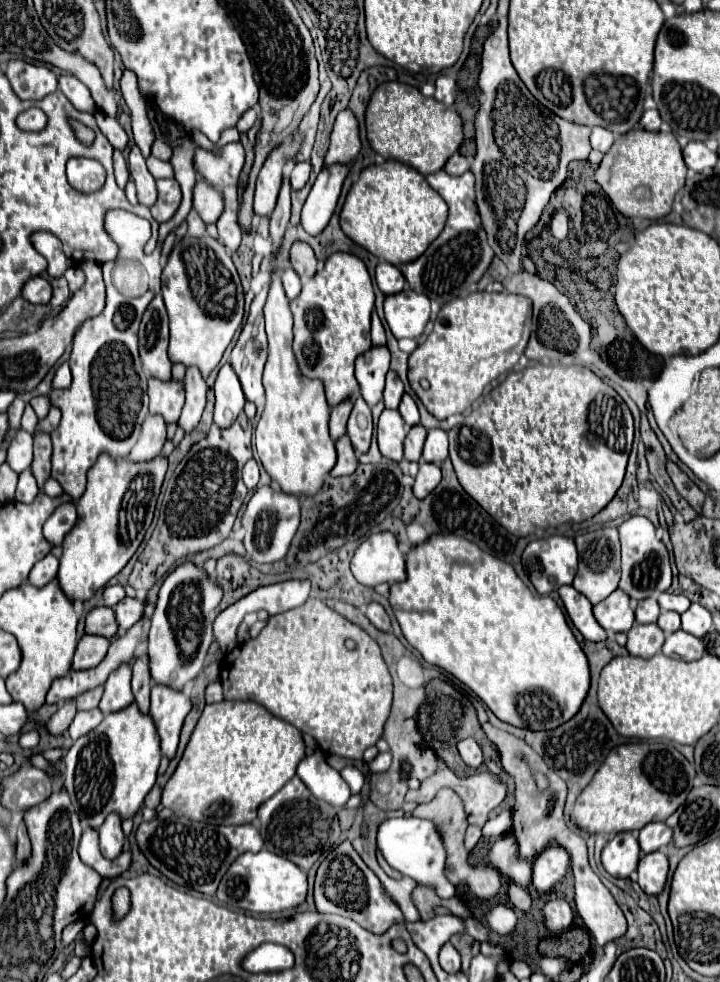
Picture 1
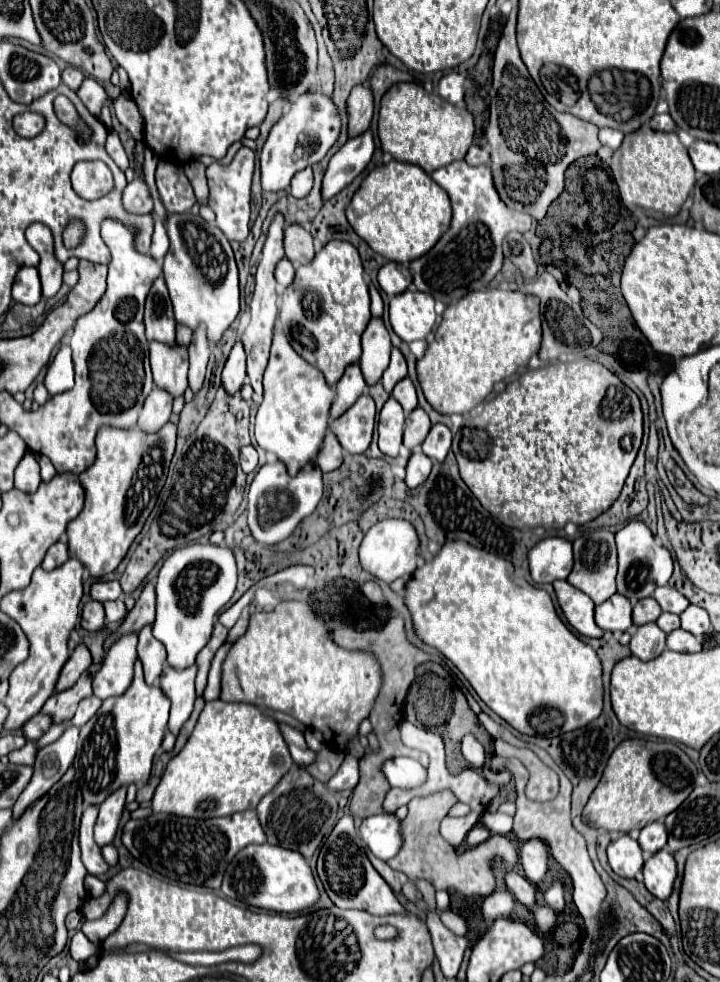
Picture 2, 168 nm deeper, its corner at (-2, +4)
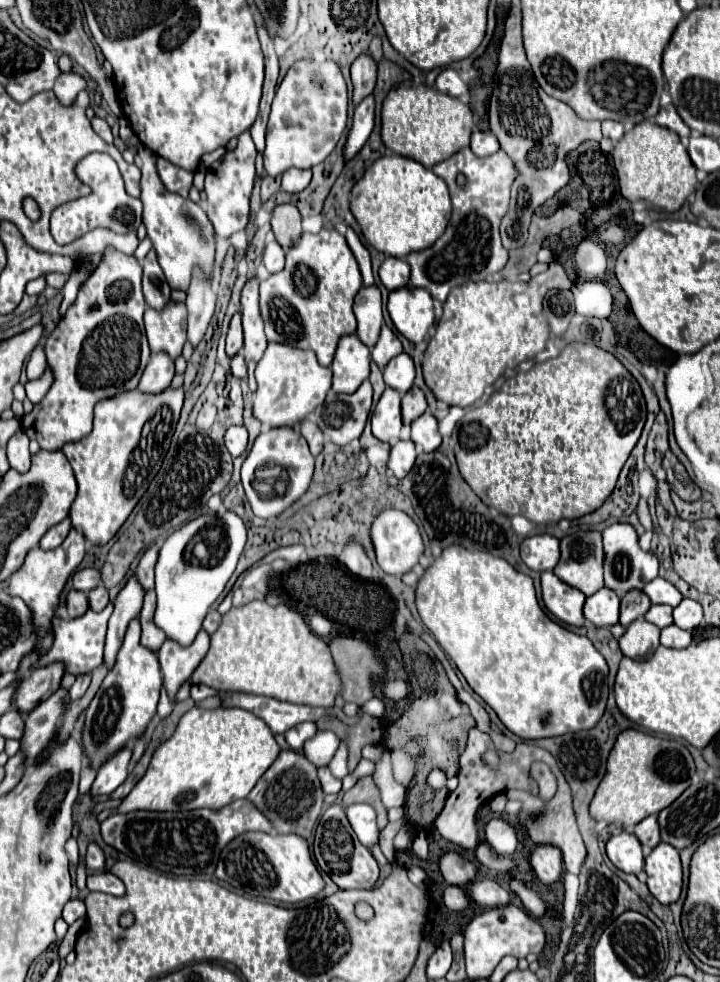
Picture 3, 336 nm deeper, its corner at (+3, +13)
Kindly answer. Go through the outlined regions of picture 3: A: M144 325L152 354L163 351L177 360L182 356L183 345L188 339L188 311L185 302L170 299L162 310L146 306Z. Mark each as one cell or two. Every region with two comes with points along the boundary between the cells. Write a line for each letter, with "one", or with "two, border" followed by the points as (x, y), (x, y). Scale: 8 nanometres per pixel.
A: one

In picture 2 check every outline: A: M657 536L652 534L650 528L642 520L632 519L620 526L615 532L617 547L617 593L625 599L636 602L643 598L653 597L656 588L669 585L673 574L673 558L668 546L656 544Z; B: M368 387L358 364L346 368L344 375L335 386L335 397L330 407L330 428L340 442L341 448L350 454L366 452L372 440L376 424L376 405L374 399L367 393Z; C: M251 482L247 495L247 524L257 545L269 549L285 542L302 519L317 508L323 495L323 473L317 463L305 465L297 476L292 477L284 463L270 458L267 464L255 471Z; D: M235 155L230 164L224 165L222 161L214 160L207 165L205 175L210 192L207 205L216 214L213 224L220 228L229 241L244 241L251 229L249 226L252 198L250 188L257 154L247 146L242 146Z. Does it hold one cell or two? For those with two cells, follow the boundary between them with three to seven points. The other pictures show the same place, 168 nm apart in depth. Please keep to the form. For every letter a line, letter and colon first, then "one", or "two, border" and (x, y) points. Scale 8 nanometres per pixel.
A: one
B: two, border (365, 392), (340, 415), (330, 421)
C: one
D: one

